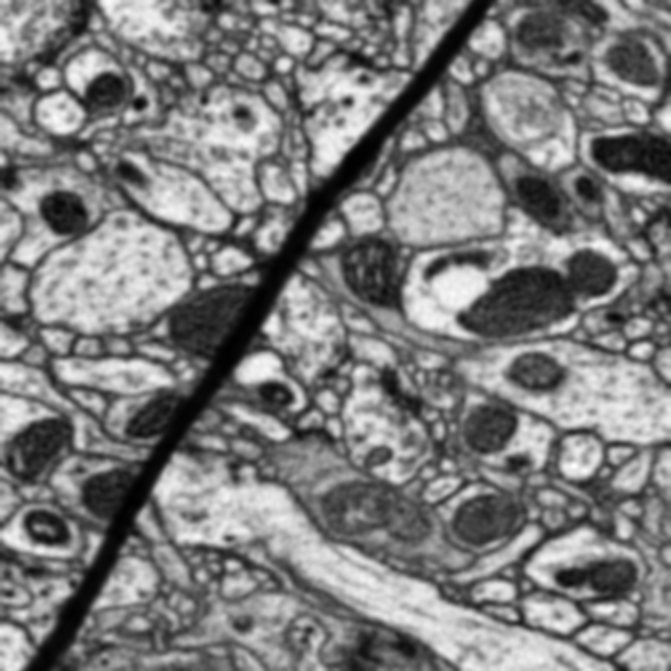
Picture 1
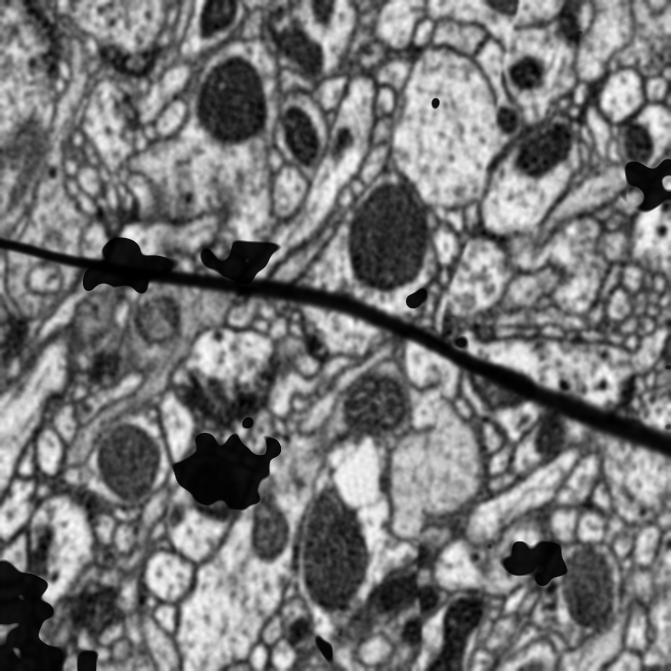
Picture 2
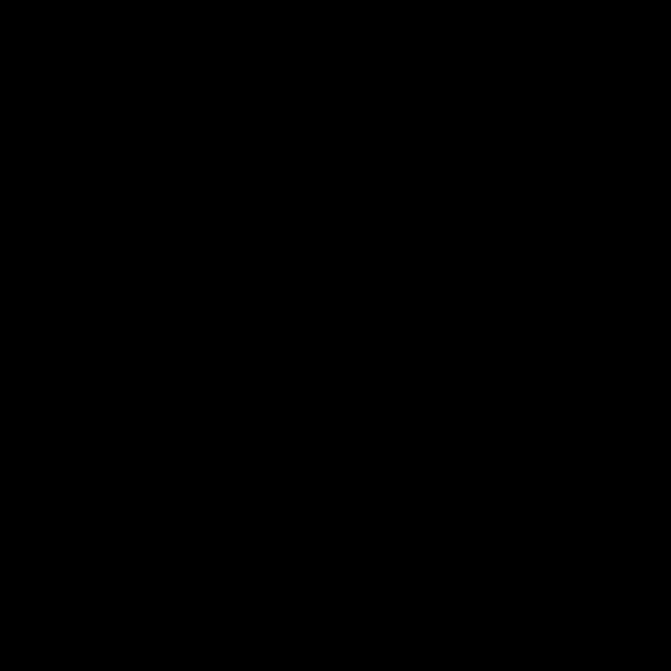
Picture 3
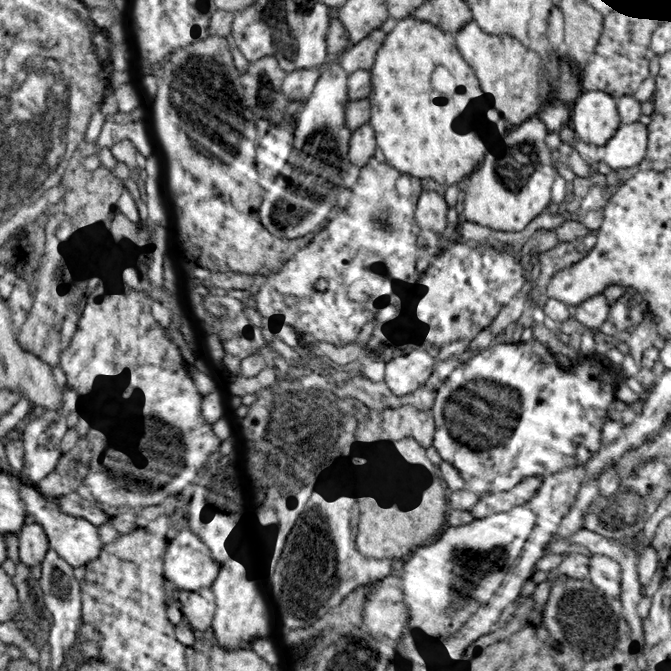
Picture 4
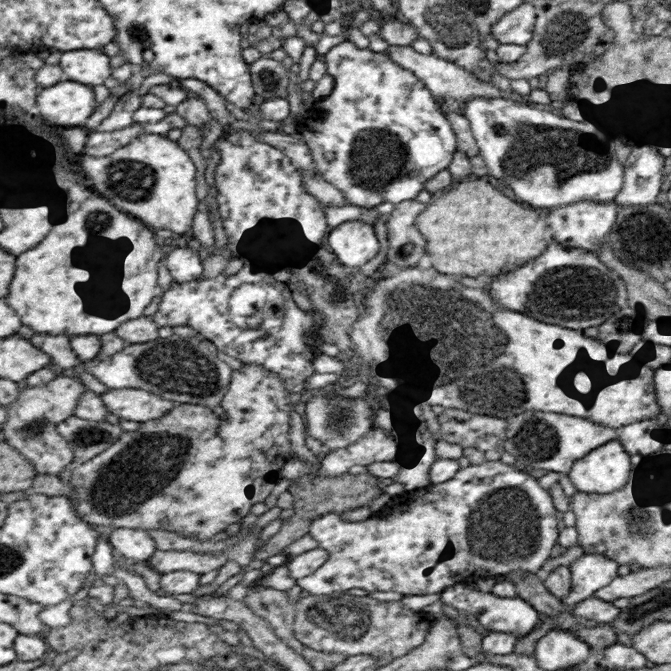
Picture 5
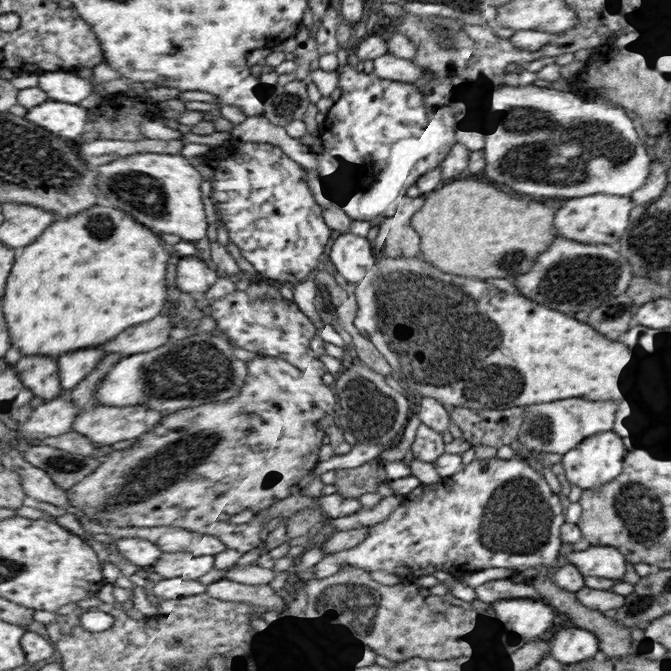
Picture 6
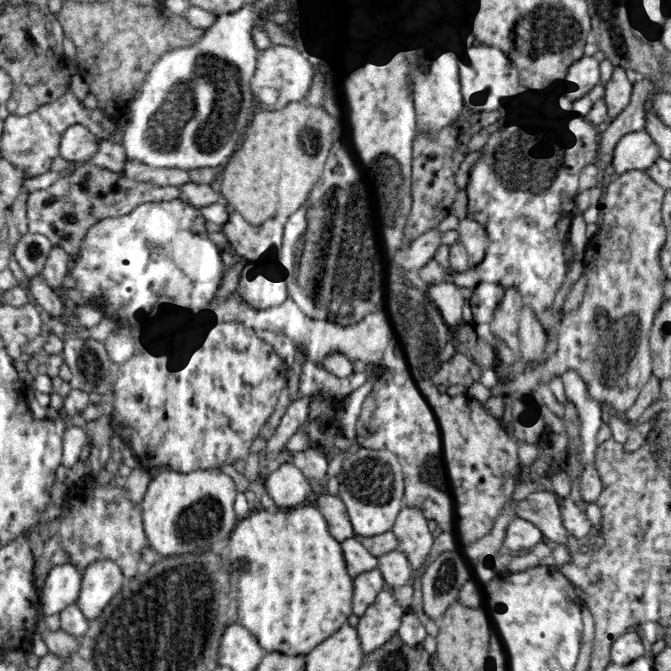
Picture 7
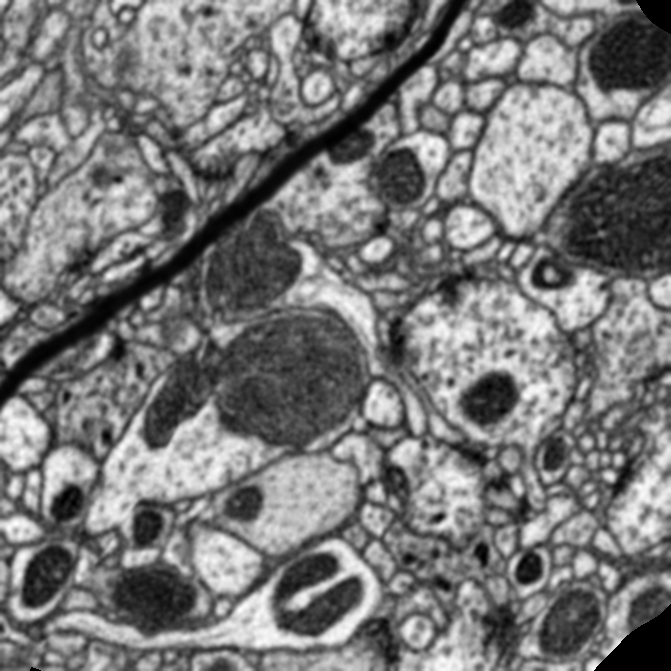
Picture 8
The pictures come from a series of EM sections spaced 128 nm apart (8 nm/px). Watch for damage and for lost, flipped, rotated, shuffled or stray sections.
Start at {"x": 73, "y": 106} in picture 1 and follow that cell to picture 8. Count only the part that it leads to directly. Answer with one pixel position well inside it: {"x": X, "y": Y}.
{"x": 666, "y": 292}

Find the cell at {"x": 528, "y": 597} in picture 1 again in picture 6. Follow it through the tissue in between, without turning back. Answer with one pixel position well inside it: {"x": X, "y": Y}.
{"x": 571, "y": 645}

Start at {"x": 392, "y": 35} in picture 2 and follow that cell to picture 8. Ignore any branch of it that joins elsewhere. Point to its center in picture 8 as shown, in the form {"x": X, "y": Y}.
{"x": 497, "y": 59}

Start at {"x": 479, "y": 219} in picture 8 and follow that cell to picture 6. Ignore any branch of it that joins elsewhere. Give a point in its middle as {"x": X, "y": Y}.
{"x": 196, "y": 277}

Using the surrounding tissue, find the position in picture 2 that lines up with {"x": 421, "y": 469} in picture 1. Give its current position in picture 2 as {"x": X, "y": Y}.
{"x": 197, "y": 406}

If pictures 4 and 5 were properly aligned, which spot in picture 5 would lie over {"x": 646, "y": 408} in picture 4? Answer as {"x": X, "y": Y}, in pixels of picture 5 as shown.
{"x": 343, "y": 8}

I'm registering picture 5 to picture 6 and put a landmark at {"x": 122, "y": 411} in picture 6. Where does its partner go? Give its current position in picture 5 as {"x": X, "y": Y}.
{"x": 132, "y": 392}

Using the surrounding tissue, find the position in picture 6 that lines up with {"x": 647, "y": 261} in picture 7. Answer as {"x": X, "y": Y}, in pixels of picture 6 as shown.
{"x": 415, "y": 644}

